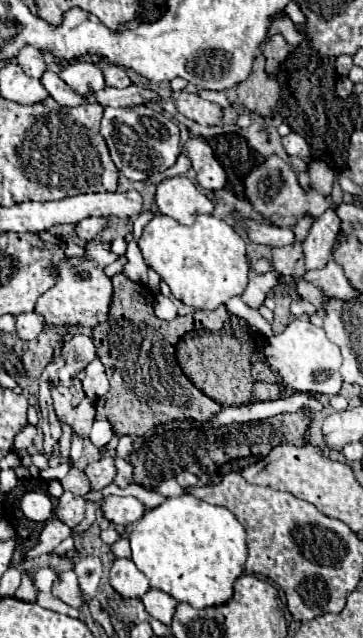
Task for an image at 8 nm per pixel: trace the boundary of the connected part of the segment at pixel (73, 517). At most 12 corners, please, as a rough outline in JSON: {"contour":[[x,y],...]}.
{"contour":[[65,491],[57,517],[75,527],[85,517],[85,499]]}

